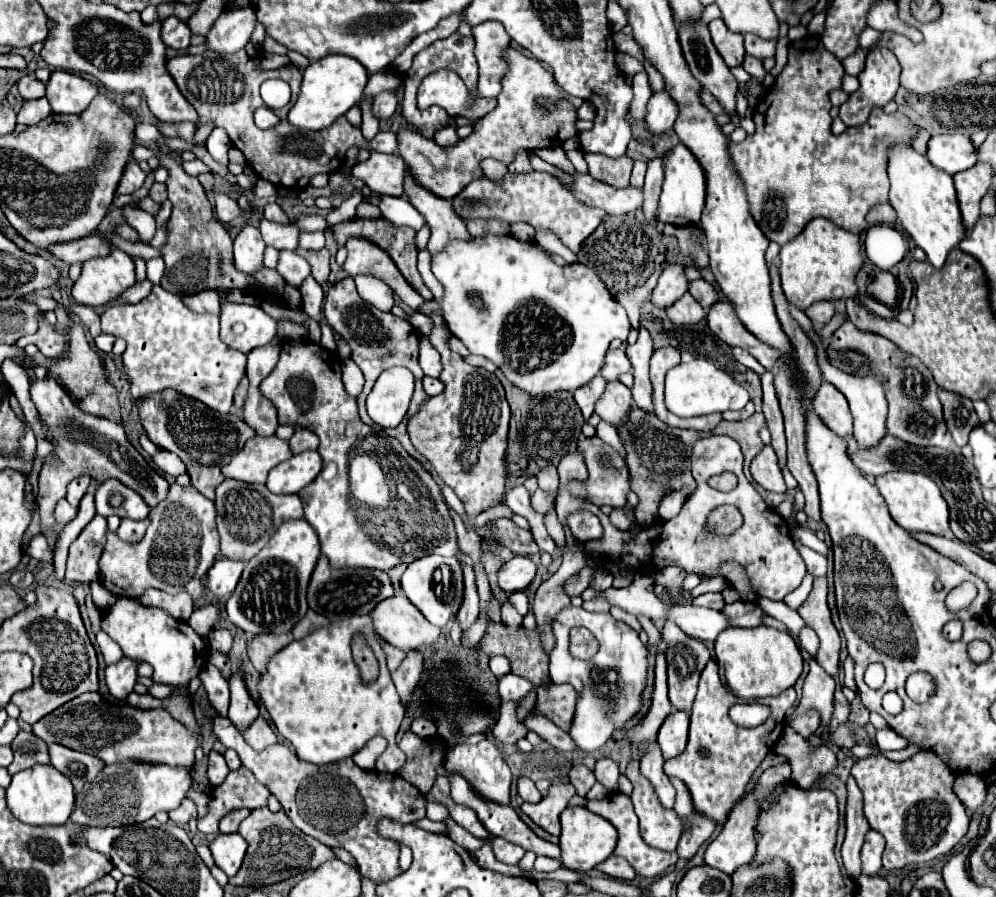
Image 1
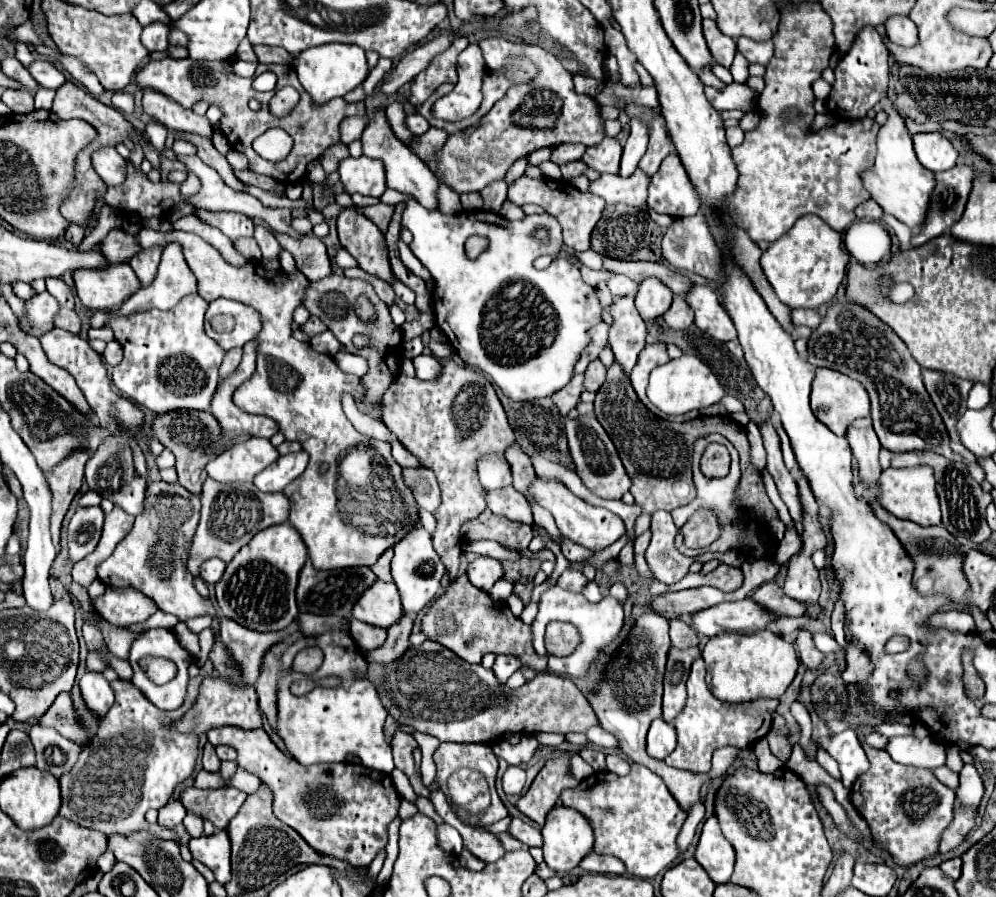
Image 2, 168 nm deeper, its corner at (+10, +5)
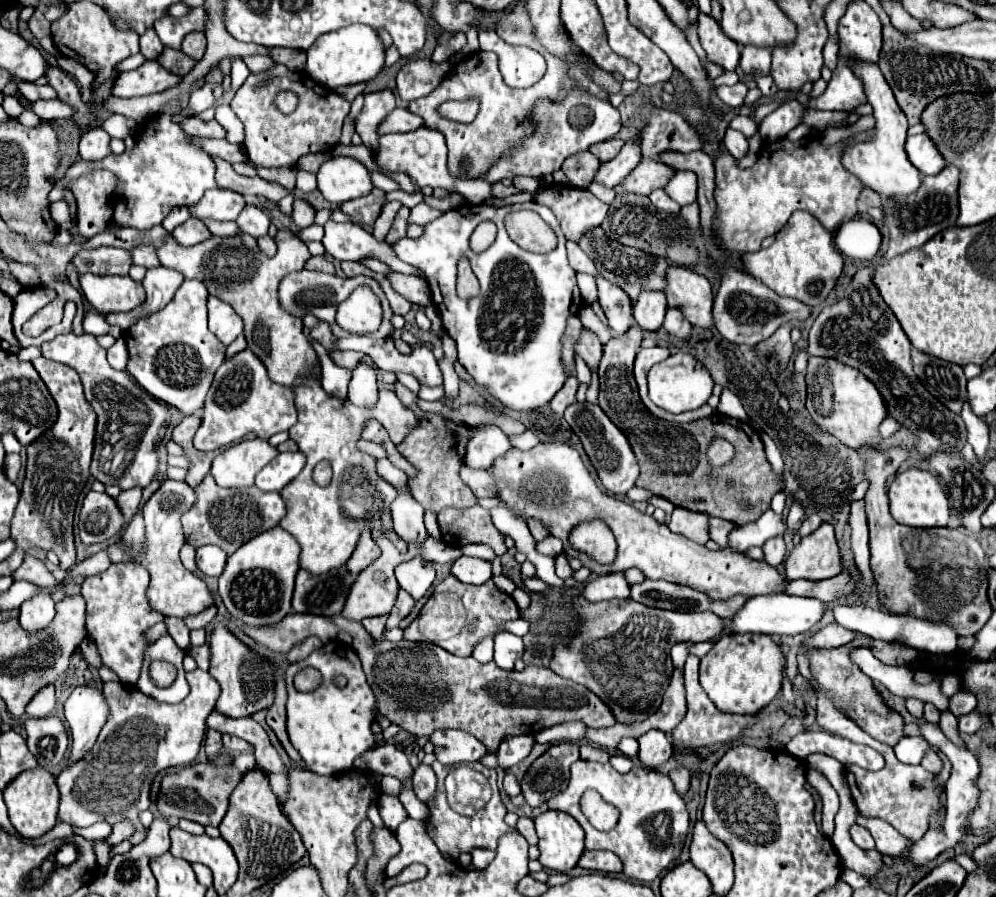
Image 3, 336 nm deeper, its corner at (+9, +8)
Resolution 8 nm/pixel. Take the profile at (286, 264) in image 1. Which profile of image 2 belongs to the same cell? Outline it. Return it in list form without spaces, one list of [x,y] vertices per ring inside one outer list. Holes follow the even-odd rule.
[[[256,223],[254,225],[254,239],[256,239],[256,243],[258,243],[258,247],[260,247],[260,251],[262,251],[264,257],[270,257],[270,259],[278,257],[278,253],[280,253],[282,247],[278,245],[274,233],[264,223]]]

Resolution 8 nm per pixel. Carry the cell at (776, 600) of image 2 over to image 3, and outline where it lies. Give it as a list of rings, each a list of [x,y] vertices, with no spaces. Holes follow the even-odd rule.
[[[841,572],[829,580],[811,582],[811,580],[791,580],[785,584],[785,594],[789,596],[805,596],[805,598],[817,598],[821,602],[835,602],[845,594],[851,594],[855,590],[855,584],[851,582],[851,576],[847,572]]]

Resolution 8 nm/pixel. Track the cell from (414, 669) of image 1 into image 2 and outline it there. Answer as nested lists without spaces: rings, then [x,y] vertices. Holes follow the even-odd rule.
[[[404,613],[398,623],[388,627],[388,637],[386,637],[384,645],[378,647],[378,649],[372,649],[368,653],[362,649],[362,655],[366,657],[368,663],[394,661],[394,659],[398,659],[408,649],[410,631],[412,631],[412,617],[408,613]]]

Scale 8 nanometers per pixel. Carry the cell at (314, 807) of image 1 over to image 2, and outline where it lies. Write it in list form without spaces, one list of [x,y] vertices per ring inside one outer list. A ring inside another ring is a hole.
[[[218,727],[208,731],[212,745],[230,745],[238,751],[236,763],[260,777],[274,793],[274,815],[290,825],[320,855],[336,857],[352,867],[368,867],[376,853],[386,847],[386,829],[398,815],[400,797],[386,773],[366,769],[360,763],[302,767],[286,757],[264,729]]]

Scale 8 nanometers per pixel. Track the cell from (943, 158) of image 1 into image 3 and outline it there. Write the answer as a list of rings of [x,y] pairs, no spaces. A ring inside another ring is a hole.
[[[917,134],[907,138],[907,156],[911,158],[913,166],[919,168],[925,176],[929,174],[939,174],[945,166],[945,158],[939,154],[935,142],[927,138],[927,134]]]

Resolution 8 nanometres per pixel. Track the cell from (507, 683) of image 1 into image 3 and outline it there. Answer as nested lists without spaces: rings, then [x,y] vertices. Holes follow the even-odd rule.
[[[497,634],[495,636],[495,664],[503,670],[513,670],[513,664],[521,660],[525,648],[523,640],[515,634]]]

